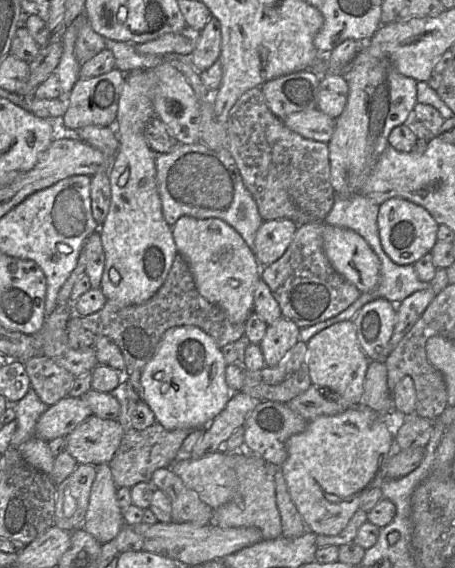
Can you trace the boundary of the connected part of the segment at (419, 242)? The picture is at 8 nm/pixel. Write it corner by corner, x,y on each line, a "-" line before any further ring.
391,198
379,205
377,224
385,253
398,265
413,265
437,242
439,224
425,208
402,198

